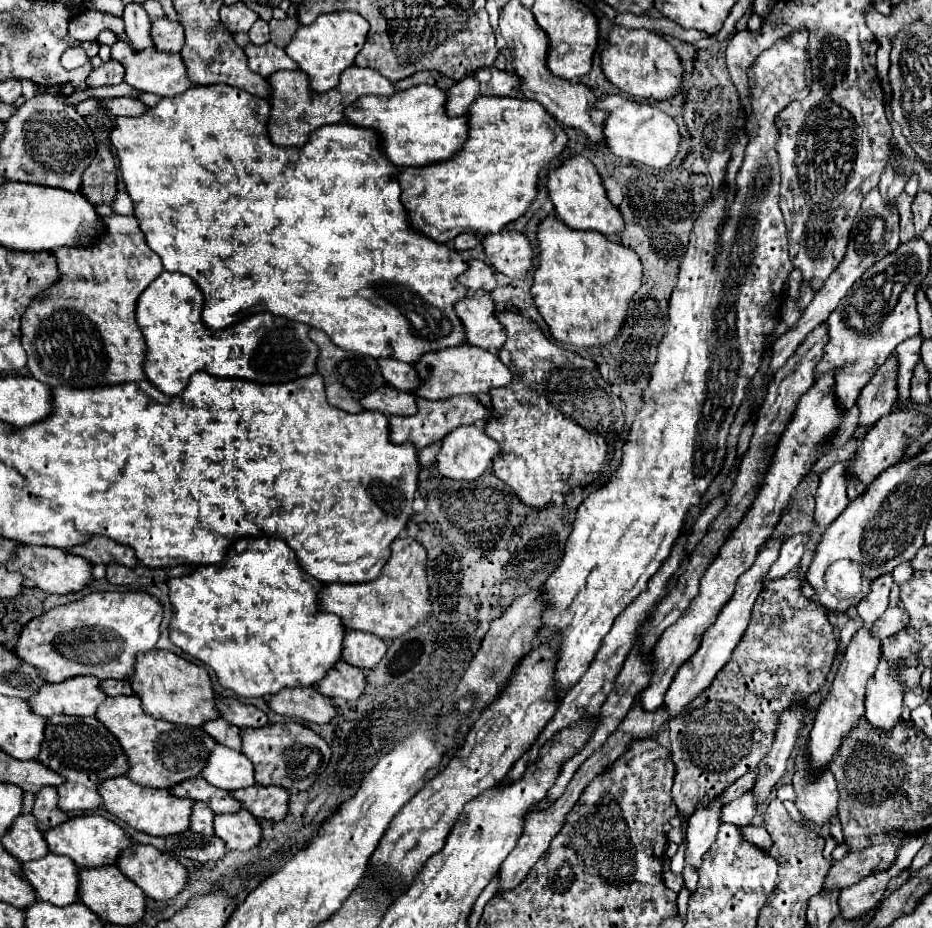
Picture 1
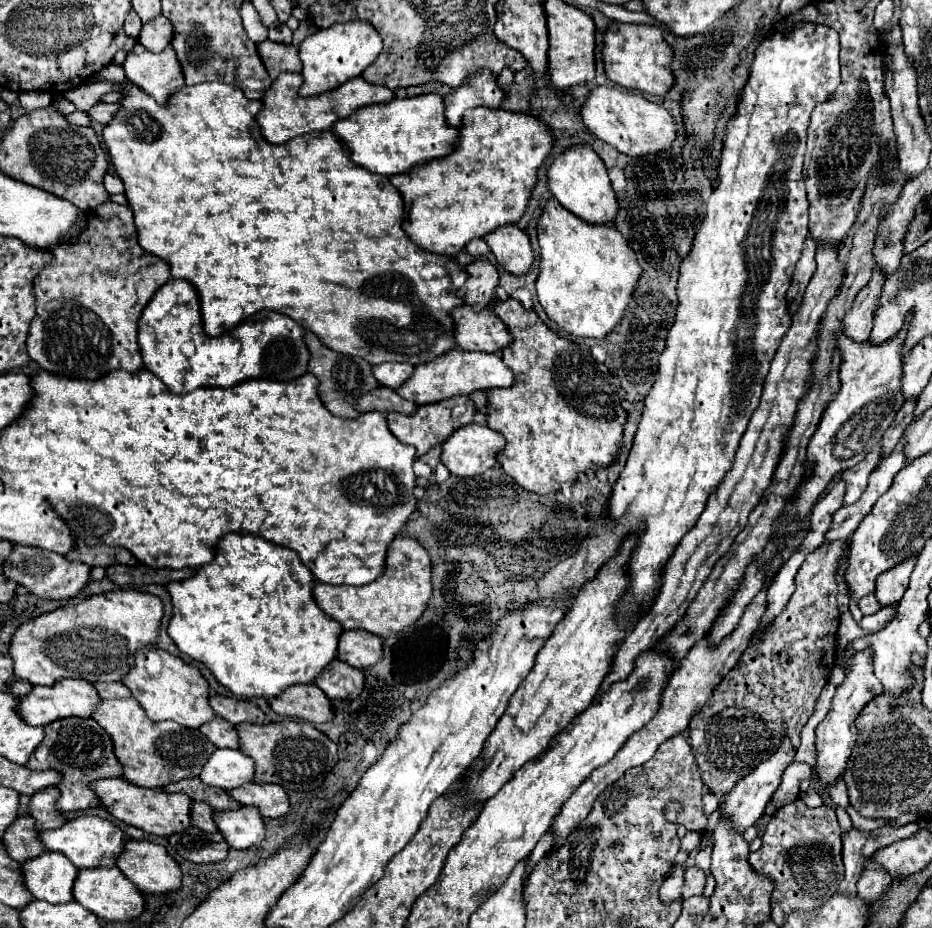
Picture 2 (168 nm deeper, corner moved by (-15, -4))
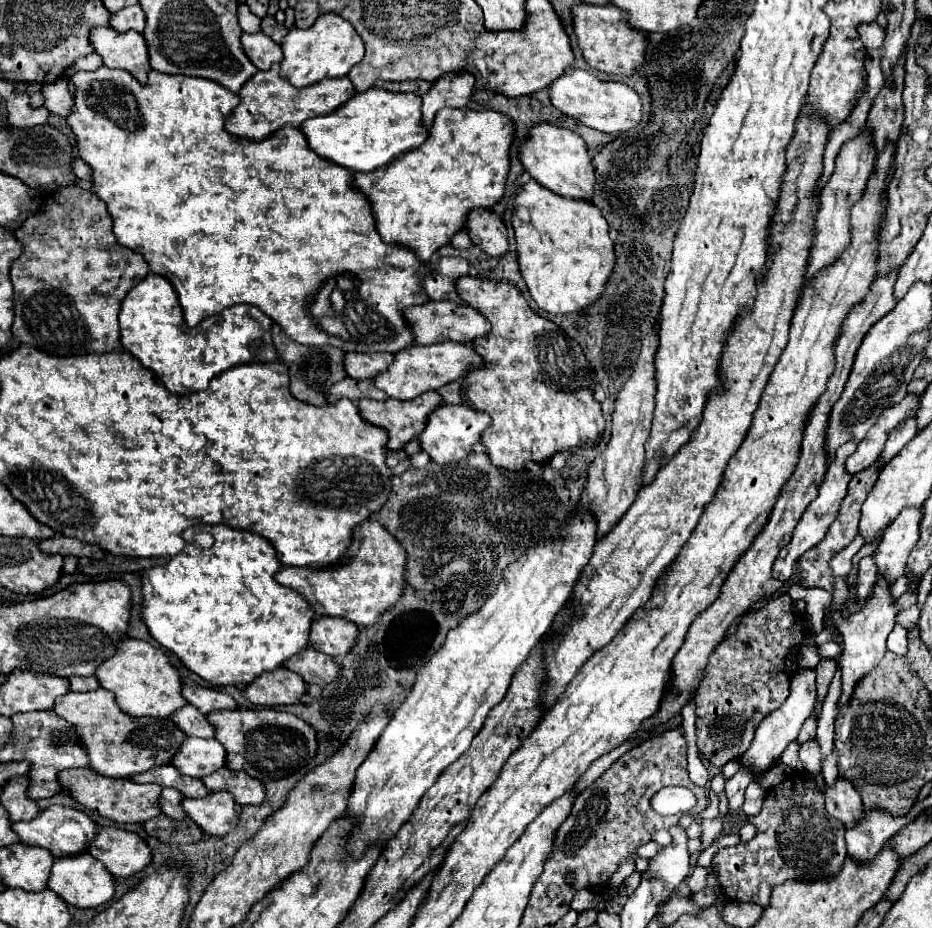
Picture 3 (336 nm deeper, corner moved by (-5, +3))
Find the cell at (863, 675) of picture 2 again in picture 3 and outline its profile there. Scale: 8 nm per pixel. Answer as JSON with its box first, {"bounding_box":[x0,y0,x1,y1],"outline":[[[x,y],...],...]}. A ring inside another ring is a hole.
{"bounding_box":[830,575,896,709],"outline":[[[878,575],[878,585],[874,587],[872,597],[864,603],[864,609],[860,613],[854,613],[854,615],[848,615],[848,617],[838,609],[834,609],[830,613],[832,625],[840,631],[842,639],[844,639],[842,653],[834,657],[836,667],[842,673],[842,693],[840,693],[840,699],[838,699],[838,709],[842,709],[846,705],[846,701],[850,701],[850,697],[854,693],[854,685],[858,685],[858,681],[862,681],[862,677],[866,677],[866,673],[876,669],[878,663],[882,661],[884,653],[886,653],[886,637],[892,631],[894,619],[896,619],[896,611],[892,609],[888,585],[890,583],[882,575]]]}

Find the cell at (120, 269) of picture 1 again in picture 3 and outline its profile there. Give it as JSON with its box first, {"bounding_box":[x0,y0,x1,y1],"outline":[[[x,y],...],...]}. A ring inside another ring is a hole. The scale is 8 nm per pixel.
{"bounding_box":[10,187,150,357],"outline":[[[64,187],[46,197],[44,211],[40,215],[28,217],[22,227],[14,231],[14,235],[24,243],[24,253],[10,267],[16,313],[12,325],[14,337],[20,343],[58,357],[120,351],[120,303],[128,291],[148,275],[150,267],[140,253],[118,245],[106,203],[96,197],[96,193],[84,191],[80,187]]]}

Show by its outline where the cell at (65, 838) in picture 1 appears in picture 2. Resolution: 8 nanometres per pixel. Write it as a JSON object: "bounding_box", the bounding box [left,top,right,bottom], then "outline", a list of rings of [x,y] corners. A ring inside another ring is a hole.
{"bounding_box":[40,816,122,868],"outline":[[[78,816],[74,820],[66,820],[68,824],[56,828],[56,830],[44,830],[40,832],[40,840],[48,852],[60,852],[76,868],[98,868],[98,866],[114,866],[116,856],[122,848],[122,830],[100,816]]]}

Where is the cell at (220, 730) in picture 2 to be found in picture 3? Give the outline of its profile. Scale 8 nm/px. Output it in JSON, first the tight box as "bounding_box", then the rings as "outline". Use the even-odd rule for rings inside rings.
{"bounding_box":[172,705,216,739],"outline":[[[184,705],[182,709],[178,709],[172,715],[172,721],[190,737],[204,737],[210,739],[214,737],[216,729],[214,725],[210,725],[208,717],[204,713],[198,713],[198,709],[194,709],[194,705]]]}

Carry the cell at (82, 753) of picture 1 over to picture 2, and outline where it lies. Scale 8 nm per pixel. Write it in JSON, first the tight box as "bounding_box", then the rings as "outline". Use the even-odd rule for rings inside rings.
{"bounding_box":[26,718,122,814],"outline":[[[64,718],[64,720],[54,720],[52,724],[46,724],[44,740],[32,752],[26,766],[28,768],[54,768],[62,774],[62,780],[58,782],[60,798],[56,802],[56,808],[62,814],[86,810],[92,802],[96,802],[96,796],[90,790],[90,782],[98,778],[122,776],[122,768],[114,756],[110,736],[92,718]]]}

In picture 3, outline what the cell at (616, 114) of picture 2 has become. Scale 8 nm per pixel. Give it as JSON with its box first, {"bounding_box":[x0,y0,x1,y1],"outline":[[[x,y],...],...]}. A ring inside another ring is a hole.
{"bounding_box":[550,69,642,133],"outline":[[[572,69],[558,77],[550,85],[550,99],[564,115],[602,133],[624,133],[642,121],[642,101],[632,87],[618,81],[600,81],[582,69]]]}

